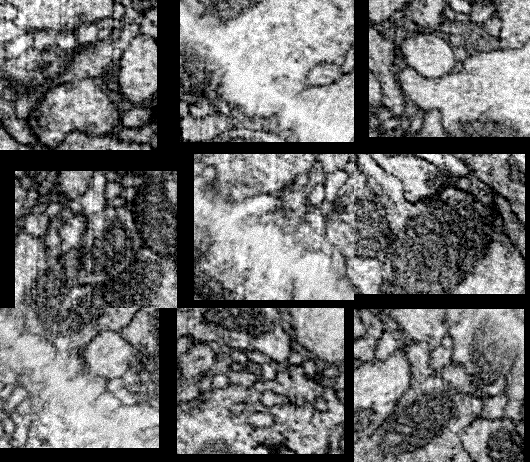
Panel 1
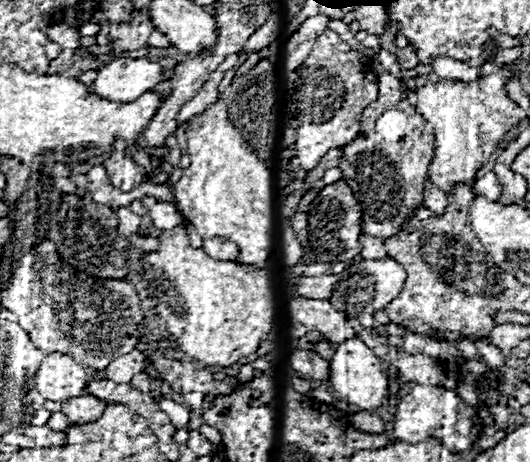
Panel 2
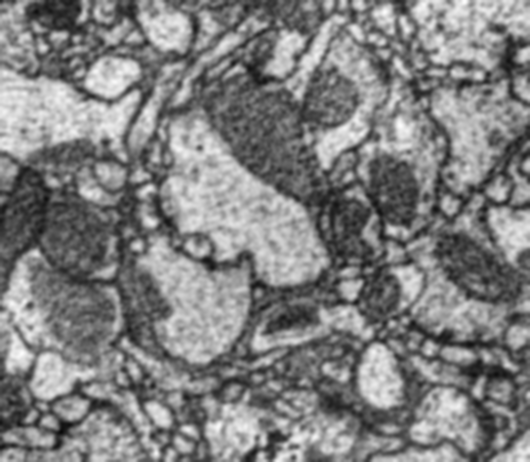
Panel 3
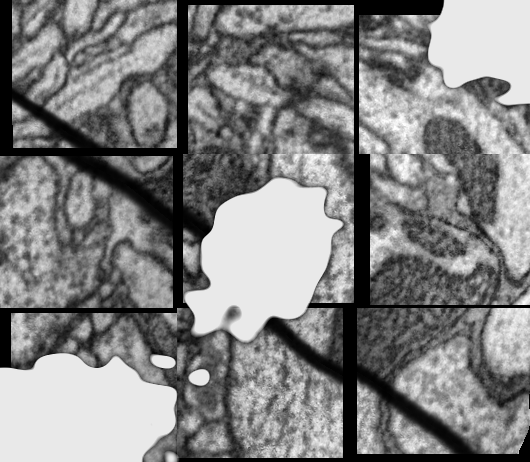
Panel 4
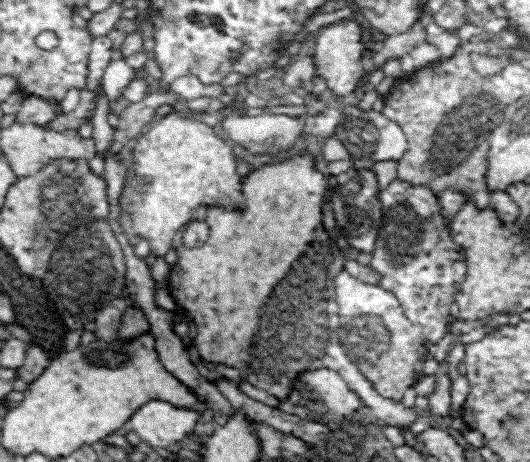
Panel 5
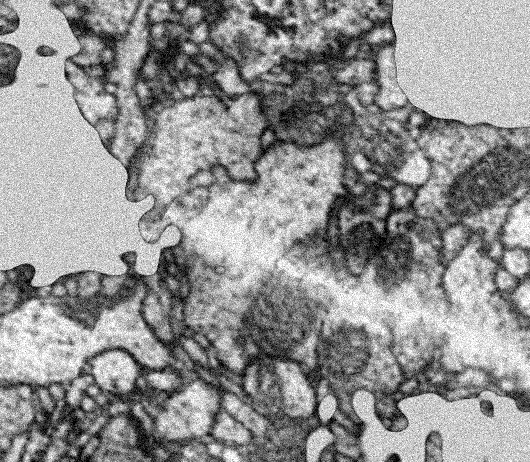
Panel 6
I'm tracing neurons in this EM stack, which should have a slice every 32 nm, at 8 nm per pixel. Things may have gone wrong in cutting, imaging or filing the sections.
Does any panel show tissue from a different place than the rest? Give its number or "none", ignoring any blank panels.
4

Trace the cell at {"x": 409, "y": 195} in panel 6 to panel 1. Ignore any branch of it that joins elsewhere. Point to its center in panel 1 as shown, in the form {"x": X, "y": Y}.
{"x": 494, "y": 408}

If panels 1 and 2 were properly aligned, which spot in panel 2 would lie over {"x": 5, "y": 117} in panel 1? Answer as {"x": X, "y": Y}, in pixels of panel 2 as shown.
{"x": 503, "y": 422}

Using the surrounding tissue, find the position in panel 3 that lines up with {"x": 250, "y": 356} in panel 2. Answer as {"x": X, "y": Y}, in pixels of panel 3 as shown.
{"x": 225, "y": 354}

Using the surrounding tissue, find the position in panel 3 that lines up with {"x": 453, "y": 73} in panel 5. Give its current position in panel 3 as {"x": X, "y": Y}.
{"x": 488, "y": 332}

